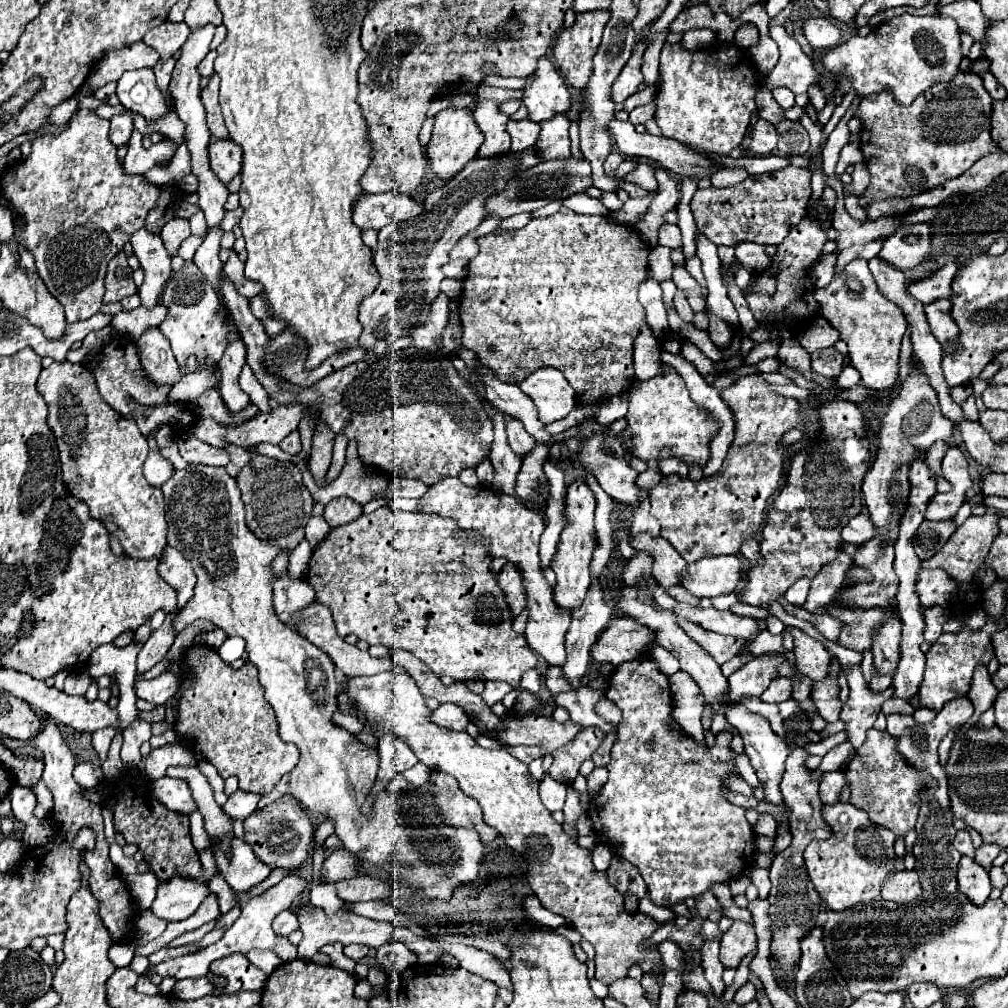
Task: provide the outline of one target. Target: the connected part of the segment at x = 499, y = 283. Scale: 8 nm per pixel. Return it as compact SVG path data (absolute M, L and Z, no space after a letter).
M561 206L559 212L547 218L529 220L529 224L515 232L493 232L479 240L479 254L467 266L467 278L463 280L463 300L461 300L461 324L463 324L463 346L473 350L483 364L493 368L503 382L521 382L537 368L549 366L563 372L571 388L575 390L579 404L597 404L615 394L623 394L635 382L635 368L633 368L633 342L639 334L639 326L645 318L645 310L637 300L639 284L647 278L647 256L649 246L639 238L639 234L625 224L615 222L609 216L583 216L575 214L573 210Z

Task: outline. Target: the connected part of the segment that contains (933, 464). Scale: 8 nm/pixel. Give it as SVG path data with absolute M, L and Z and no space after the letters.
M935 442L935 444L927 450L927 464L929 464L929 468L931 468L937 476L941 476L941 460L943 460L947 448L949 448L949 446L947 446L945 442Z

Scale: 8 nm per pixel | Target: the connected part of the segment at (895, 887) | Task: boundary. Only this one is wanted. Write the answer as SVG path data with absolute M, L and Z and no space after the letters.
M903 870L895 872L889 876L883 884L883 900L891 900L897 904L907 904L921 896L921 886L919 886L919 876L915 870Z

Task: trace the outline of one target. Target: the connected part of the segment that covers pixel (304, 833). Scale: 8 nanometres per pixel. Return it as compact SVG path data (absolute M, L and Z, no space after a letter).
M283 796L275 804L269 804L263 812L253 812L245 820L245 842L253 848L255 856L261 862L273 868L275 866L283 866L283 868L301 866L311 852L313 834L315 830L305 808L293 796Z

